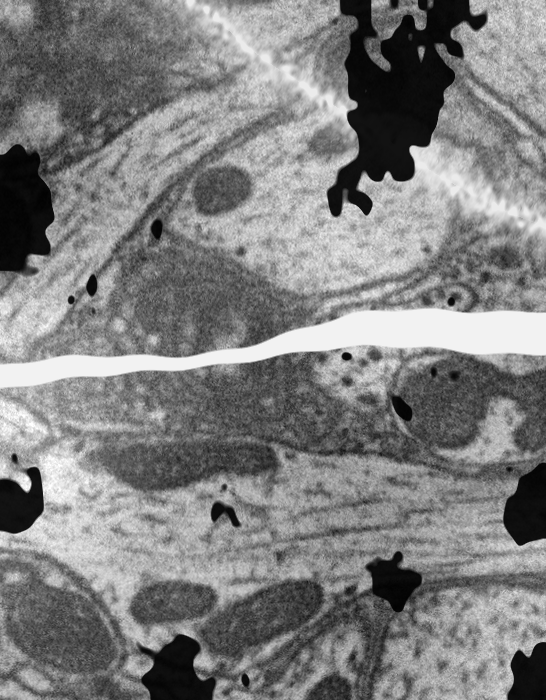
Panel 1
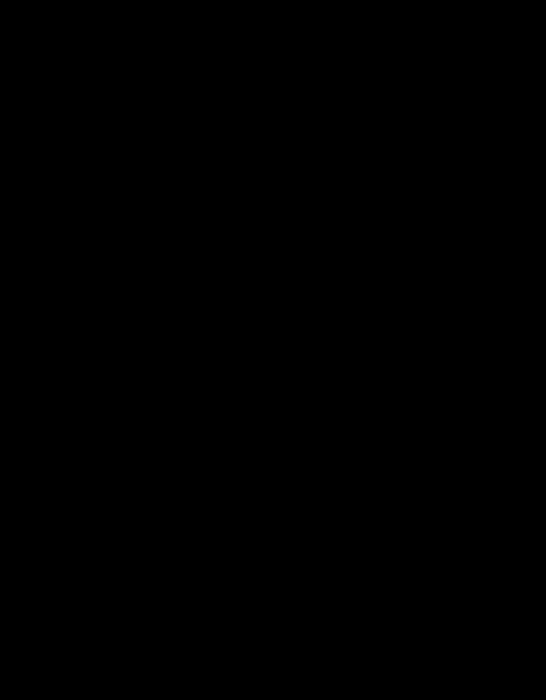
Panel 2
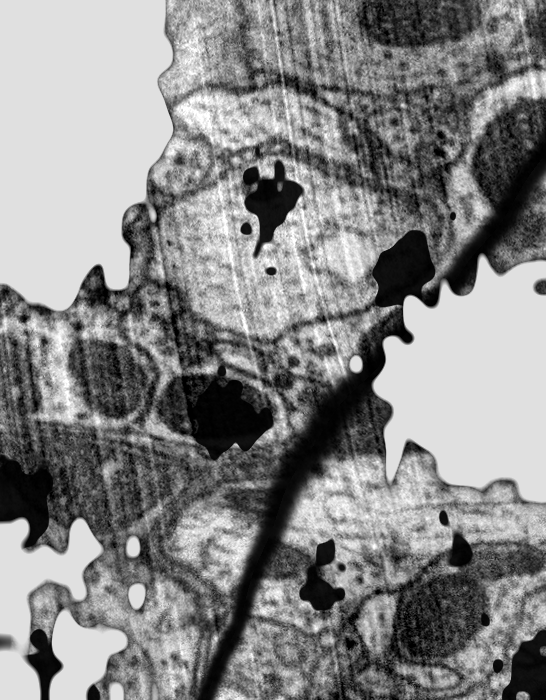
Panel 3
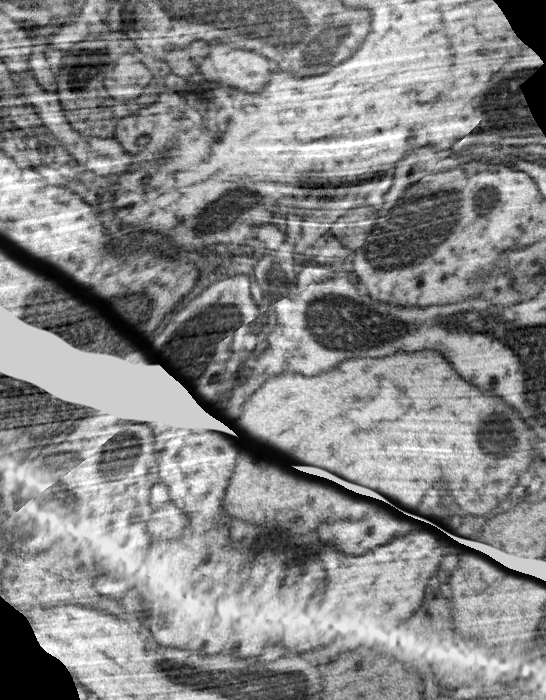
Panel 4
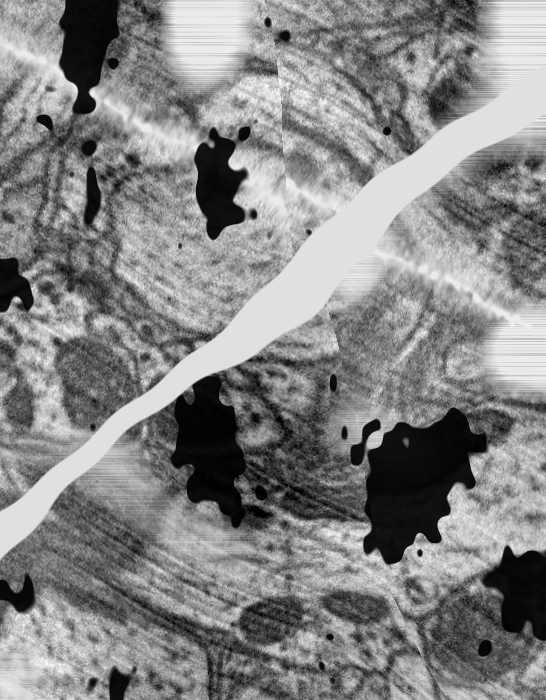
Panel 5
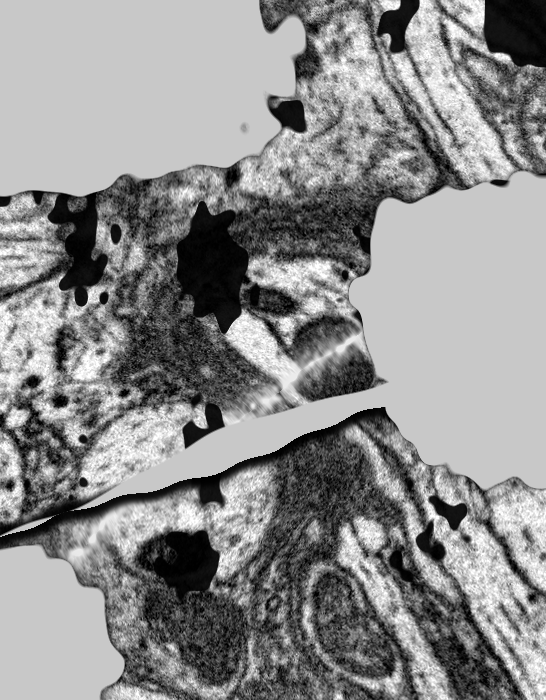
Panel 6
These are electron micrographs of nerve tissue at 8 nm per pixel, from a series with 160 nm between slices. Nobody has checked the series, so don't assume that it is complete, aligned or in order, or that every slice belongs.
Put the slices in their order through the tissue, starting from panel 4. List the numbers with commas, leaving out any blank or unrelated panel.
4, 3, 5, 1, 6

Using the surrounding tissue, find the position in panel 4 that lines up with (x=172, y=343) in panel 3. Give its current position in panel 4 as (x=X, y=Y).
(x=182, y=435)

